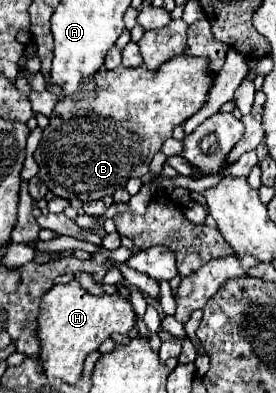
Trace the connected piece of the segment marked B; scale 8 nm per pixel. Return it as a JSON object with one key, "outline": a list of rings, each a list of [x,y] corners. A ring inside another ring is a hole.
{"outline":[[[176,56],[168,60],[158,70],[148,70],[144,66],[98,72],[96,90],[82,92],[82,96],[74,96],[74,100],[60,100],[50,116],[48,128],[44,128],[44,136],[34,152],[34,158],[40,166],[38,176],[46,182],[48,190],[62,198],[80,198],[82,202],[98,200],[104,196],[112,196],[118,188],[124,188],[130,178],[142,178],[148,174],[148,164],[152,156],[160,152],[164,140],[172,136],[174,126],[186,122],[194,116],[208,100],[208,90],[212,86],[212,76],[208,72],[206,58],[192,56]]]}

